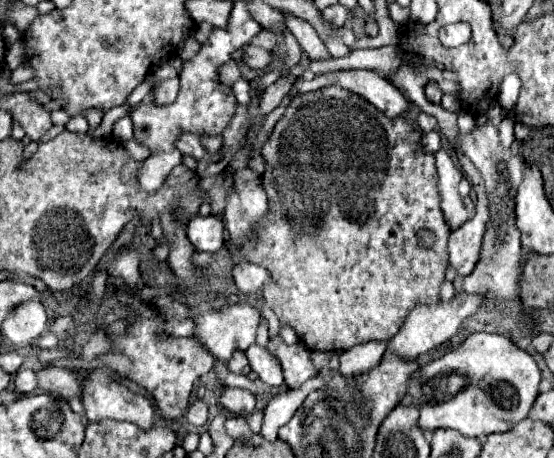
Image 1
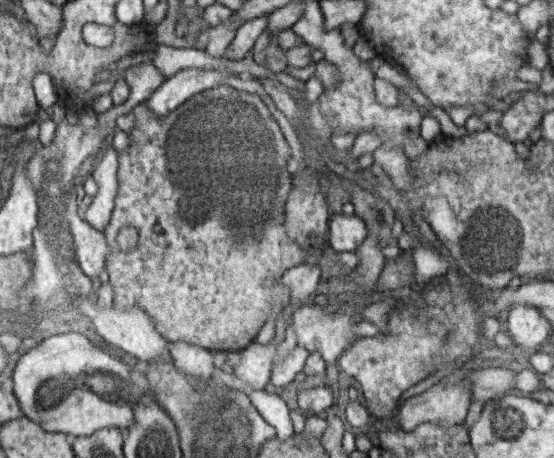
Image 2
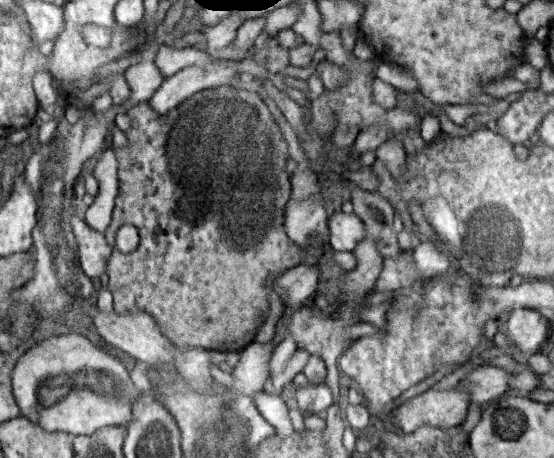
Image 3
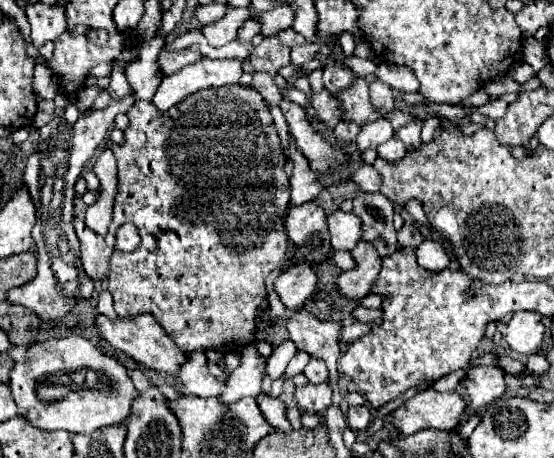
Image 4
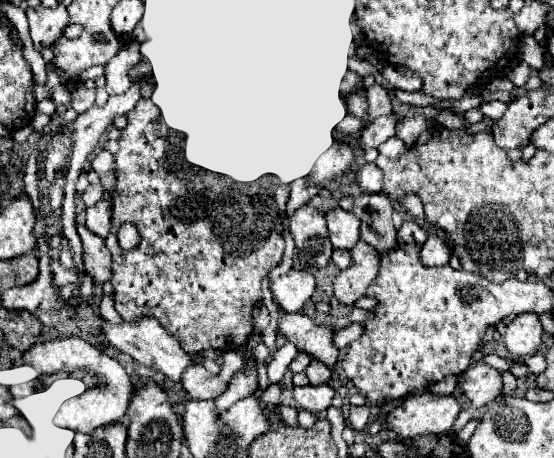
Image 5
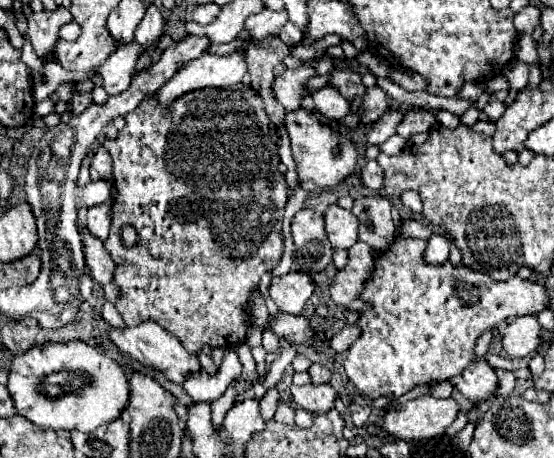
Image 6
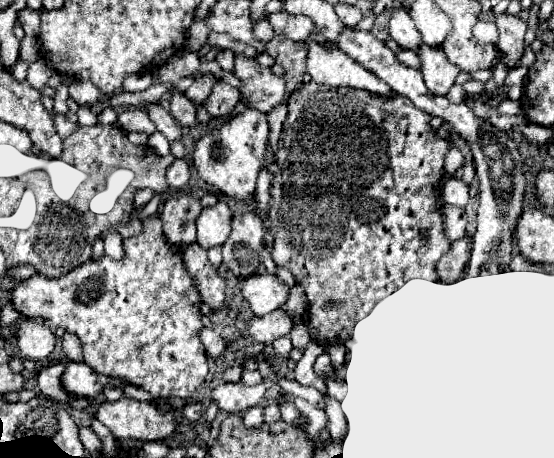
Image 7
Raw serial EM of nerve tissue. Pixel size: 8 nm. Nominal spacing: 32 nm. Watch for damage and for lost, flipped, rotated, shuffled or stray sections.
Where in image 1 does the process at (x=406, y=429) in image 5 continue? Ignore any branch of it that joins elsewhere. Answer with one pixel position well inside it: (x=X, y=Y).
(x=102, y=396)

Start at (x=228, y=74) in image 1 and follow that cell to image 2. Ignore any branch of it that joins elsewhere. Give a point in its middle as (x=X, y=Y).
(x=326, y=73)

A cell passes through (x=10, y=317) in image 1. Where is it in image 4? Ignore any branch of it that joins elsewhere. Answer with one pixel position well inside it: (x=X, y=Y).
(x=525, y=332)

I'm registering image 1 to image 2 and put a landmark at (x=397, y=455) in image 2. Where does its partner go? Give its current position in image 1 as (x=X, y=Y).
(x=156, y=455)

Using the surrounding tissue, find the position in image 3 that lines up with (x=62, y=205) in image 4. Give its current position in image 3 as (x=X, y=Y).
(x=62, y=205)

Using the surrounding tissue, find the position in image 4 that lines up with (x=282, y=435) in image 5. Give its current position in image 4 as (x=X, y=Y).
(x=282, y=435)

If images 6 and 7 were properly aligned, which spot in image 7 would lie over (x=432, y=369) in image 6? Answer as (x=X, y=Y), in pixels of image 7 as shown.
(x=121, y=369)

